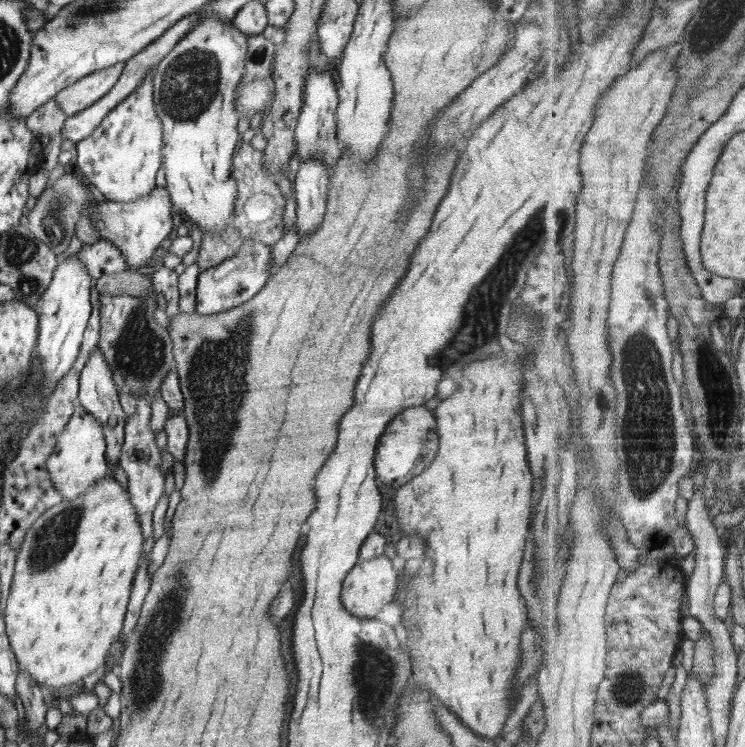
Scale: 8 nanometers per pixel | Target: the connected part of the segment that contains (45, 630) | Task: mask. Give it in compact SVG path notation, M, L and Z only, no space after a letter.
M108 475L84 496L60 502L44 511L26 531L6 597L5 625L19 670L30 674L33 682L46 693L82 684L84 676L104 666L109 649L121 636L125 624L143 544L144 536L134 504L130 502L129 488L124 489Z

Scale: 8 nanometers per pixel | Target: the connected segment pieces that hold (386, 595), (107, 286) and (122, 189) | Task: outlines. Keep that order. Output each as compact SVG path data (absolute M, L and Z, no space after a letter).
M384 554L370 560L359 558L358 563L344 578L340 601L344 603L346 611L352 615L375 619L379 609L394 599L399 582L398 574L399 572L392 565L392 560Z
M128 268L122 272L109 273L95 282L95 288L100 295L111 297L127 295L136 298L153 292L153 284L147 276Z
M148 74L132 94L108 112L94 132L76 144L78 159L75 163L89 186L102 199L132 204L138 198L150 195L157 186L156 176L163 167L163 121L154 108L153 80L153 74Z

